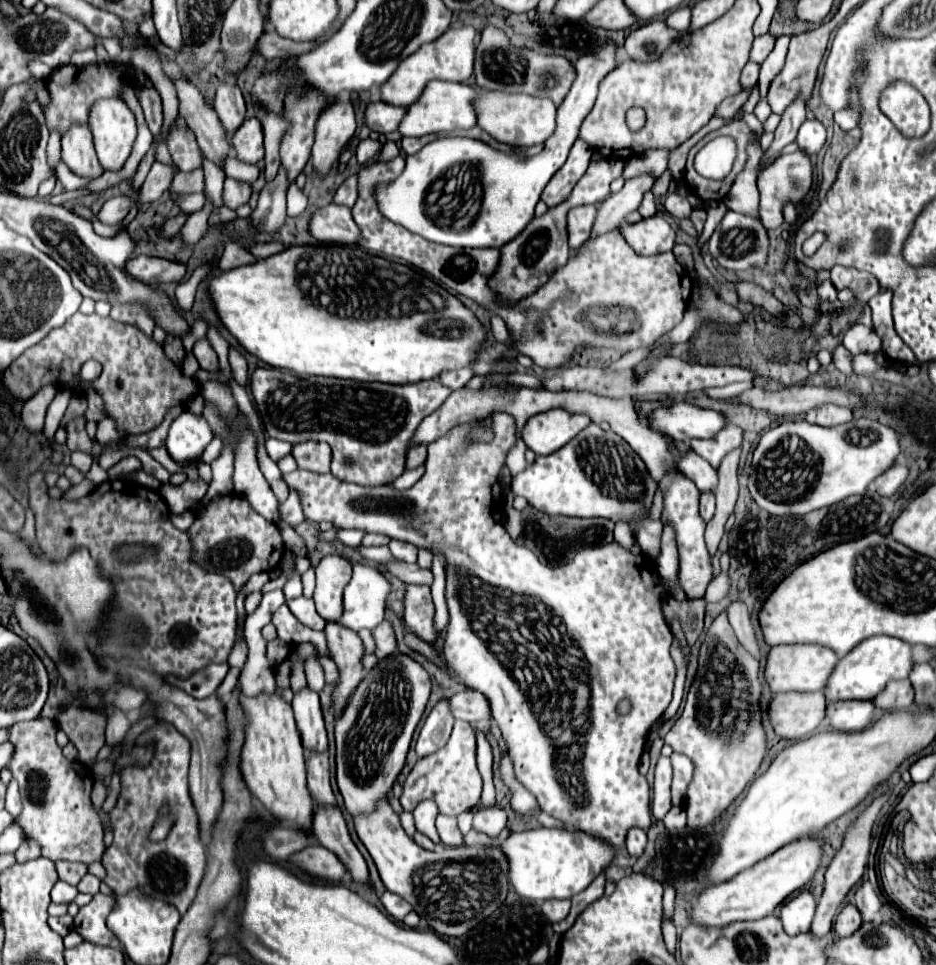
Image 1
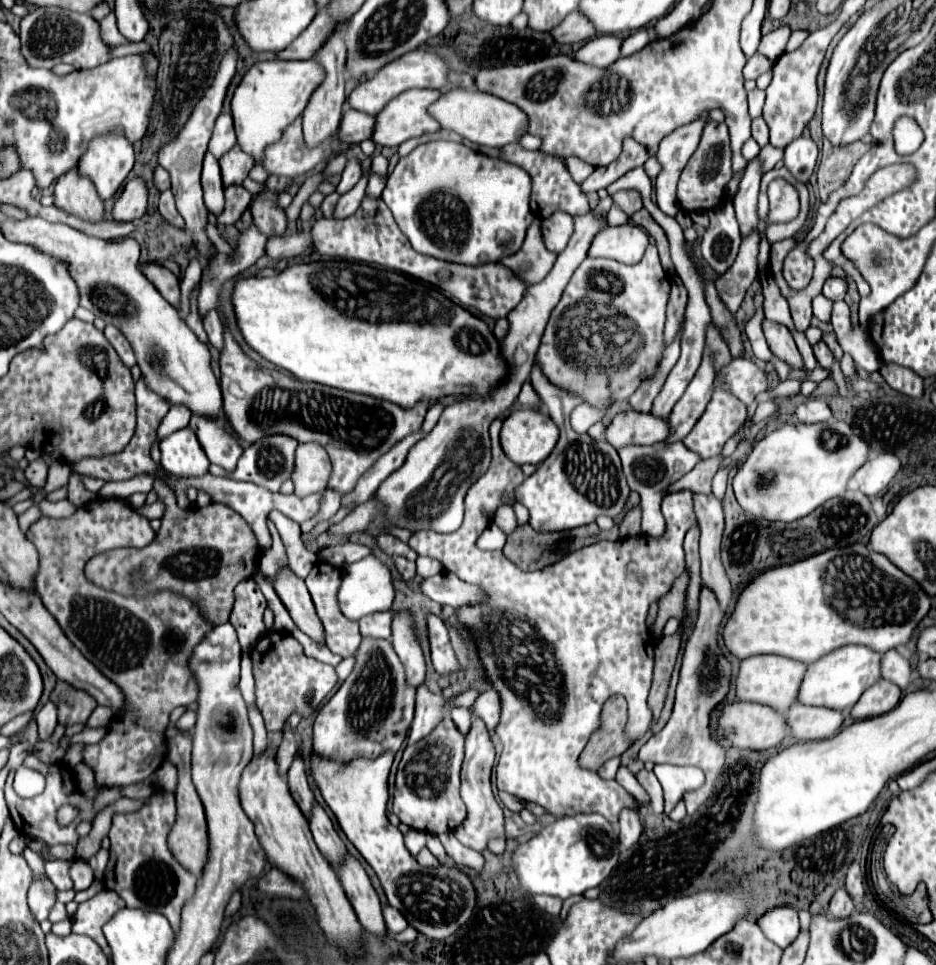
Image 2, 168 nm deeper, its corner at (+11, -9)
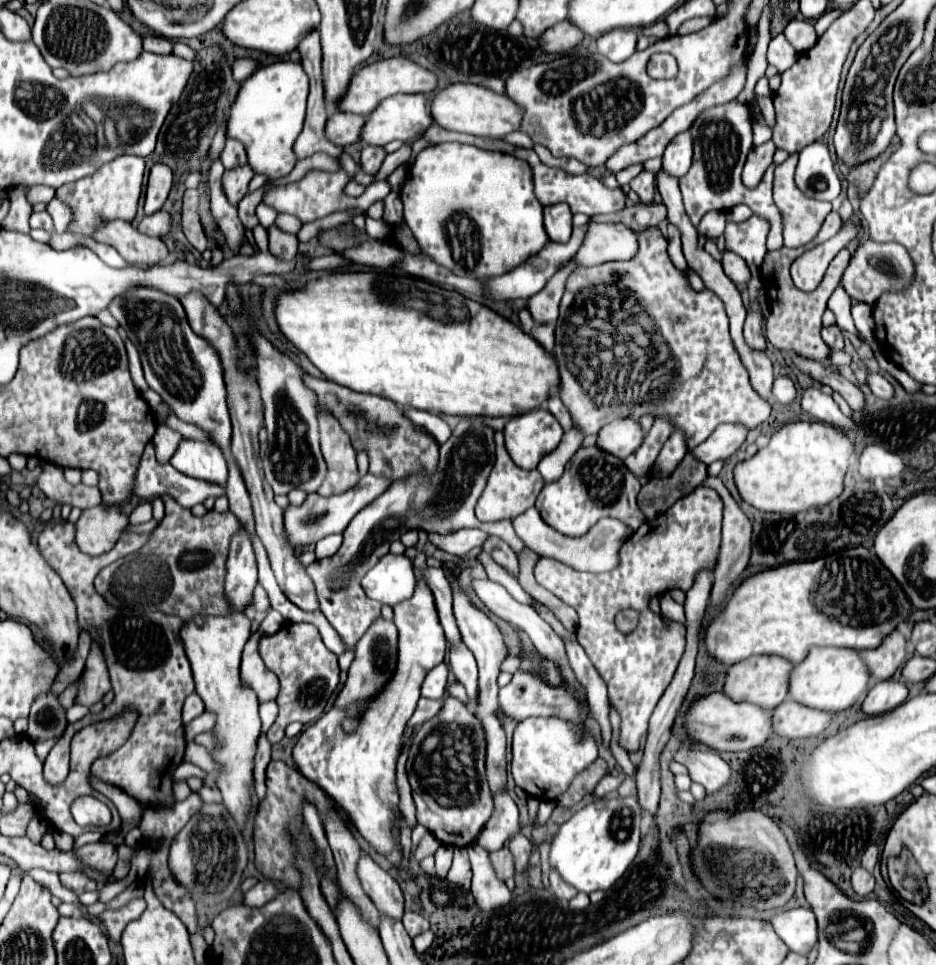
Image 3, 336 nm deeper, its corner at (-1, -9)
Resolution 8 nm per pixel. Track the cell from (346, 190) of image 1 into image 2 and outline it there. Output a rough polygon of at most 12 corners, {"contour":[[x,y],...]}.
{"contour":[[357,158],[347,160],[339,194],[349,190],[359,182],[361,162]]}

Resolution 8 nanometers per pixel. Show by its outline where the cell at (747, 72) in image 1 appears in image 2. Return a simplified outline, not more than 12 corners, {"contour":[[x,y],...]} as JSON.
{"contour":[[755,54],[743,68],[745,80],[755,80],[767,72],[773,62]]}

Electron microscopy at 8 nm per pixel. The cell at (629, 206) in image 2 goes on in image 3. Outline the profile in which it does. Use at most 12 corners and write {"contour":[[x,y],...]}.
{"contour":[[647,170],[631,180],[643,204],[653,204],[655,176]]}

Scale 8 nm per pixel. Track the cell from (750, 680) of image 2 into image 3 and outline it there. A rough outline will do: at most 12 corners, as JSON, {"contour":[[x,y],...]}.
{"contour":[[751,656],[729,666],[725,694],[777,708],[793,664]]}

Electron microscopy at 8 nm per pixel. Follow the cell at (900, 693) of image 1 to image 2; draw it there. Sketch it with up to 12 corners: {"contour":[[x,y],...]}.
{"contour":[[881,678],[863,692],[851,718],[881,716],[901,700],[899,686]]}

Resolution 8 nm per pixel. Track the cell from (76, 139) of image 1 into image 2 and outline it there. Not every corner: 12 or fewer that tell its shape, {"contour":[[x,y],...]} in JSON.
{"contour":[[77,170],[55,184],[59,210],[101,222],[103,200]]}

